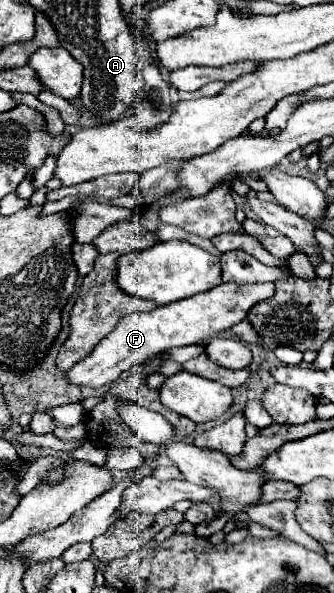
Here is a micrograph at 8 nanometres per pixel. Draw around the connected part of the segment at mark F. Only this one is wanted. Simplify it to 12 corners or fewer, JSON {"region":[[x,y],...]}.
{"region":[[222,283],[124,317],[66,375],[104,387],[140,361],[212,339],[274,283]]}

